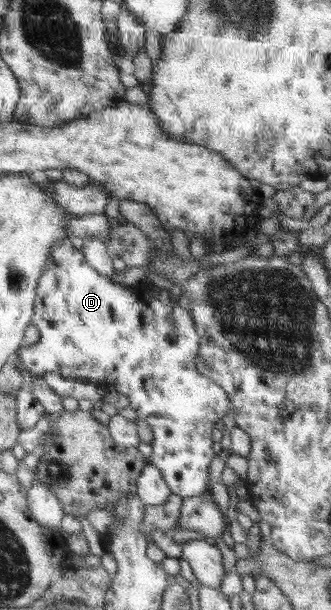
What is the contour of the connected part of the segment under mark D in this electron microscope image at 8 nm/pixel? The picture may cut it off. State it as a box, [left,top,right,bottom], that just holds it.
[20,237,234,498]

